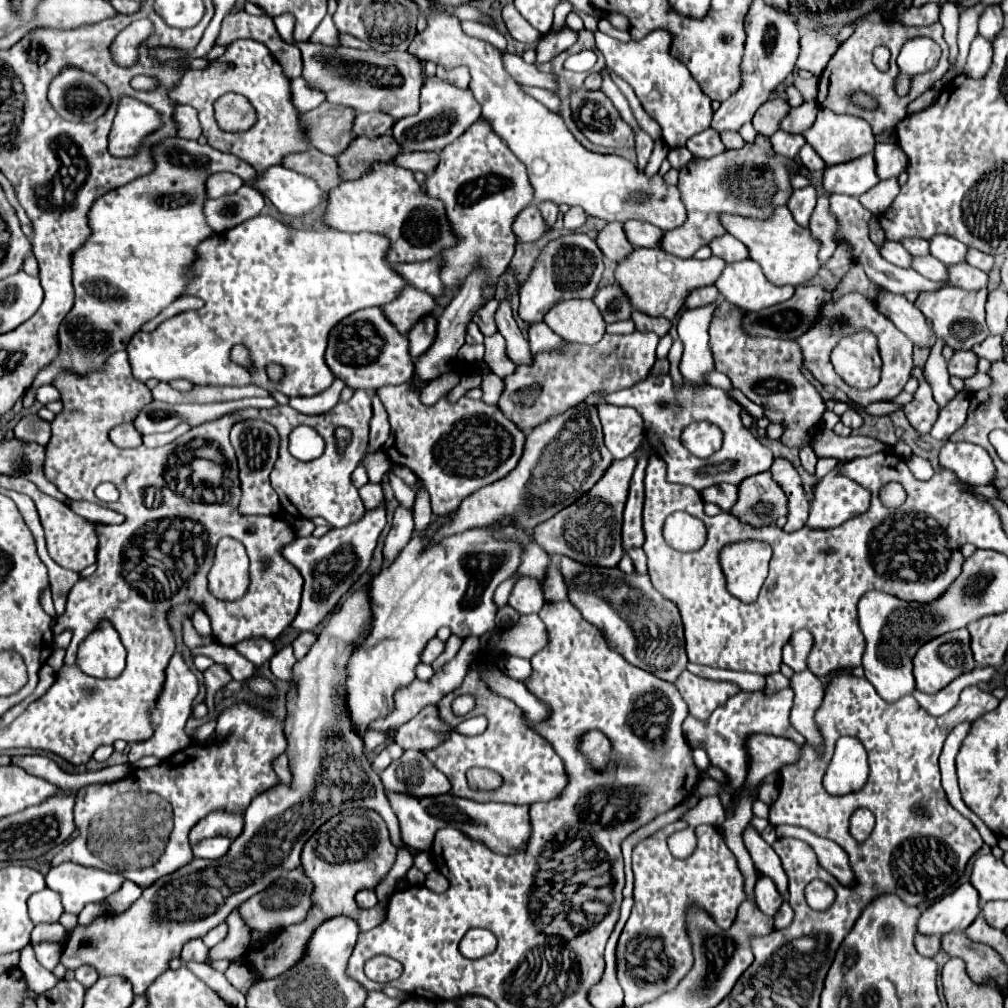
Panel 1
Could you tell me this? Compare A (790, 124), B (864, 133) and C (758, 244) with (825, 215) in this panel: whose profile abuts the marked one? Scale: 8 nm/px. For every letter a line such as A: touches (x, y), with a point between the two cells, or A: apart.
A: apart
B: apart
C: touches (819, 247)

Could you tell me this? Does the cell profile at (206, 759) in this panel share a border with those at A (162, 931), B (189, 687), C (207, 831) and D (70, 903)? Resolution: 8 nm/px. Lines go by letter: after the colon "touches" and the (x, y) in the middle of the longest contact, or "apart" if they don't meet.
A: touches (170, 872)
B: touches (176, 752)
C: touches (206, 816)
D: touches (92, 867)

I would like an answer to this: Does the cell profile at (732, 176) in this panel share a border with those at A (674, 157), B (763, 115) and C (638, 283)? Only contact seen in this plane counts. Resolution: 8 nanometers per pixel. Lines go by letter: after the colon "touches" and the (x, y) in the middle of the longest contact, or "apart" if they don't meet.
A: touches (686, 164)
B: touches (763, 134)
C: touches (674, 254)

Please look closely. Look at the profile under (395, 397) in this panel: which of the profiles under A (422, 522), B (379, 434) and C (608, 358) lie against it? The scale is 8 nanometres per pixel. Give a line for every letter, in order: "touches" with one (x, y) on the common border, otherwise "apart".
A: touches (428, 497)
B: touches (386, 415)
C: touches (510, 420)

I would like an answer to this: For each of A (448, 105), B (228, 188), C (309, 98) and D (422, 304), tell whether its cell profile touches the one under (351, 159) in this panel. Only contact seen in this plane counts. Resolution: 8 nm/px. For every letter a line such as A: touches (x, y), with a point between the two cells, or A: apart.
A: touches (397, 141)
B: apart
C: apart
D: apart

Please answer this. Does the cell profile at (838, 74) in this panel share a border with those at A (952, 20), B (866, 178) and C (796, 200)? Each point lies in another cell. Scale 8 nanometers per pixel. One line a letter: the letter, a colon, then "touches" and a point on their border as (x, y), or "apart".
A: touches (945, 40)
B: apart
C: apart

